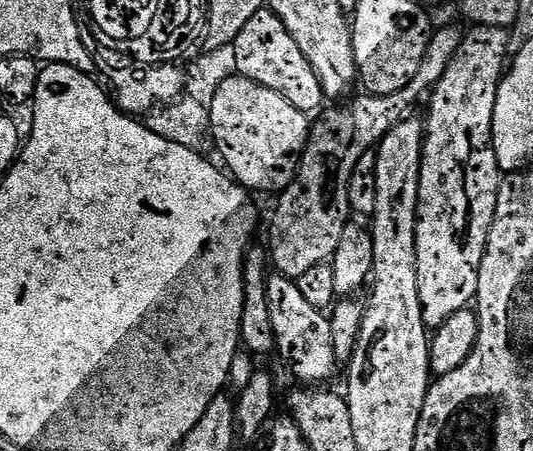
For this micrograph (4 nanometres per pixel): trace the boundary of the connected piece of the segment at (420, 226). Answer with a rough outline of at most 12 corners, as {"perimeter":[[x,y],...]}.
{"perimeter":[[499,27],[465,31],[423,119],[413,266],[440,325],[474,298],[503,175]]}

